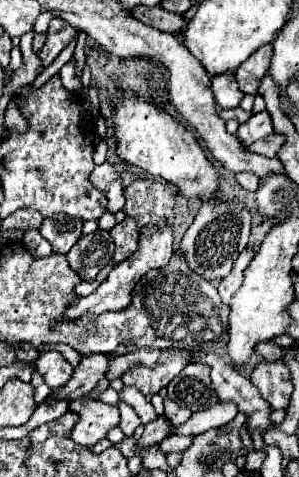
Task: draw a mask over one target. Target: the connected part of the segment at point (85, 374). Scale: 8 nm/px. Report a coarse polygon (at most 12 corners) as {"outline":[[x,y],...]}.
{"outline":[[82,355],[70,381],[44,403],[84,397],[104,377],[110,355]]}

